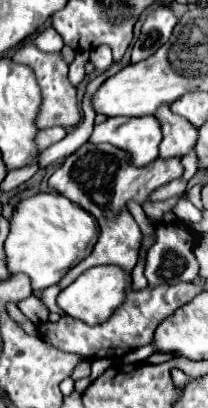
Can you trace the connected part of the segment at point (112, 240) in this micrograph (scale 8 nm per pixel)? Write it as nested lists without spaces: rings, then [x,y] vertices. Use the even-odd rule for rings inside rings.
[[[128,209],[120,211],[120,217],[114,217],[112,221],[98,221],[100,223],[100,237],[94,247],[94,251],[80,261],[62,281],[58,287],[68,287],[80,273],[84,273],[90,267],[96,265],[116,265],[124,269],[126,273],[132,271],[136,265],[136,253],[138,245],[142,241],[142,233],[130,215]]]

